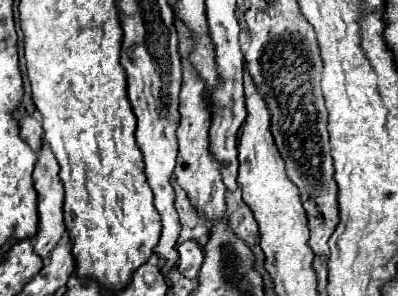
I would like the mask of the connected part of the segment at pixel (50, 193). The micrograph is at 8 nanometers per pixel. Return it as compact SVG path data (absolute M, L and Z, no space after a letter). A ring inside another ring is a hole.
M44 143L38 151L38 163L34 167L34 187L38 191L38 231L34 235L34 253L46 259L66 233L62 217L64 189L58 177L58 161Z

